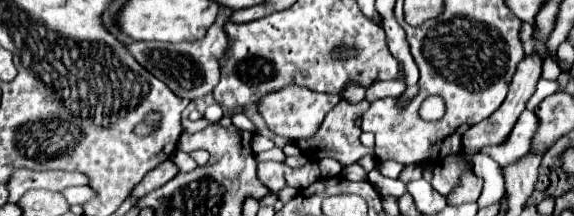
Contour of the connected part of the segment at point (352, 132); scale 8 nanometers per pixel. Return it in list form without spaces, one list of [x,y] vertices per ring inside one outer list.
[[[341,99],[341,103],[327,113],[323,125],[319,127],[319,131],[309,137],[309,139],[301,139],[301,141],[295,141],[295,145],[301,149],[303,155],[307,155],[311,161],[321,161],[325,157],[331,157],[335,161],[339,161],[343,167],[351,165],[351,163],[357,163],[365,153],[373,153],[373,149],[365,147],[361,141],[359,141],[359,135],[361,135],[361,127],[357,125],[357,119],[361,115],[365,115],[365,111],[369,109],[369,101],[361,101],[357,105]]]

